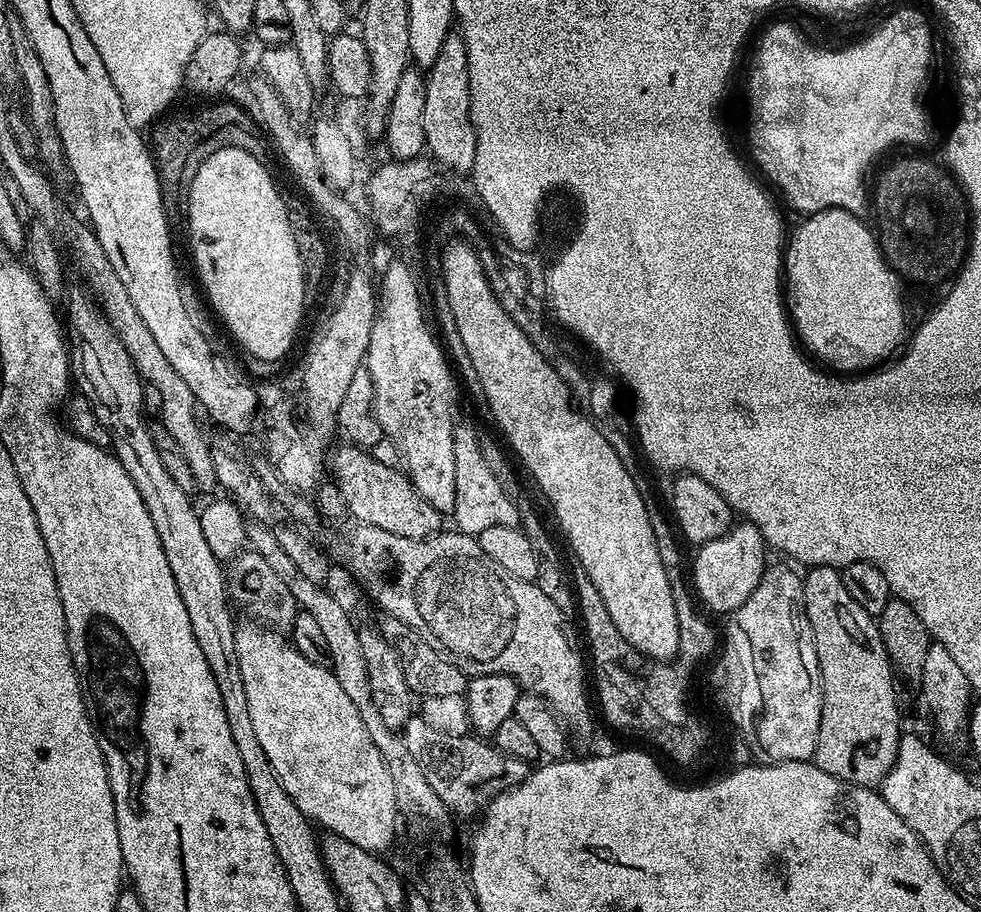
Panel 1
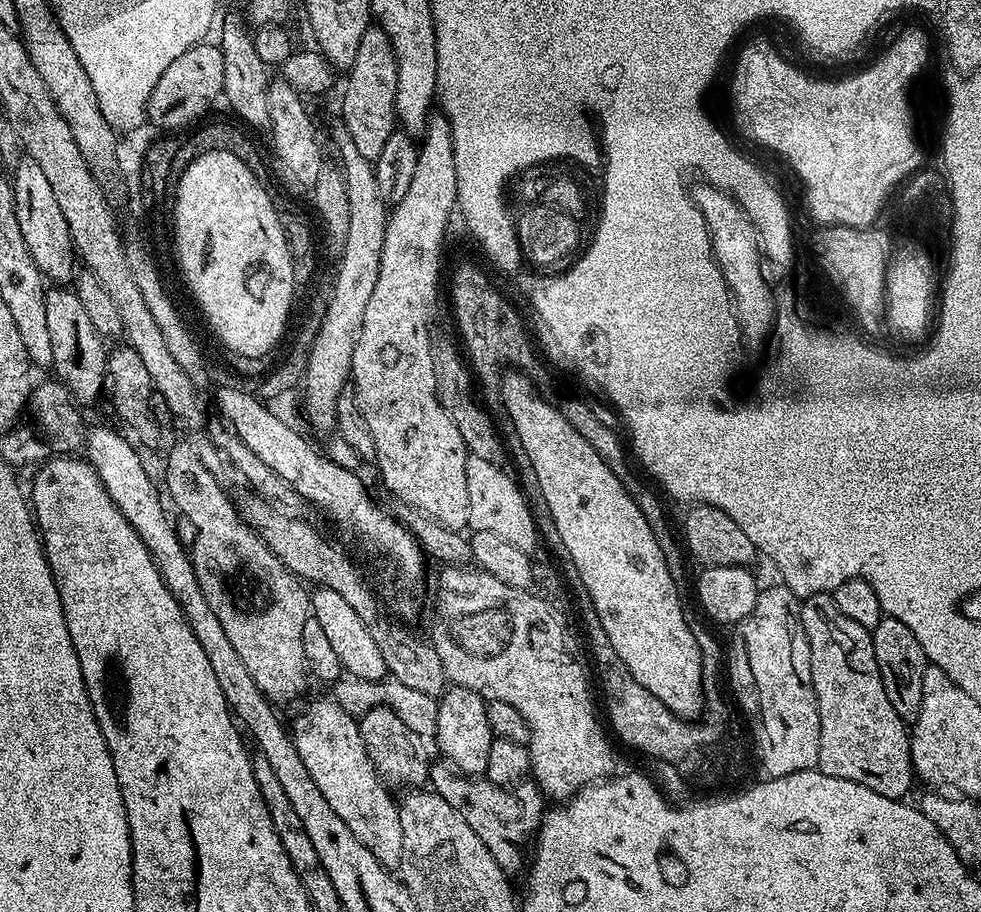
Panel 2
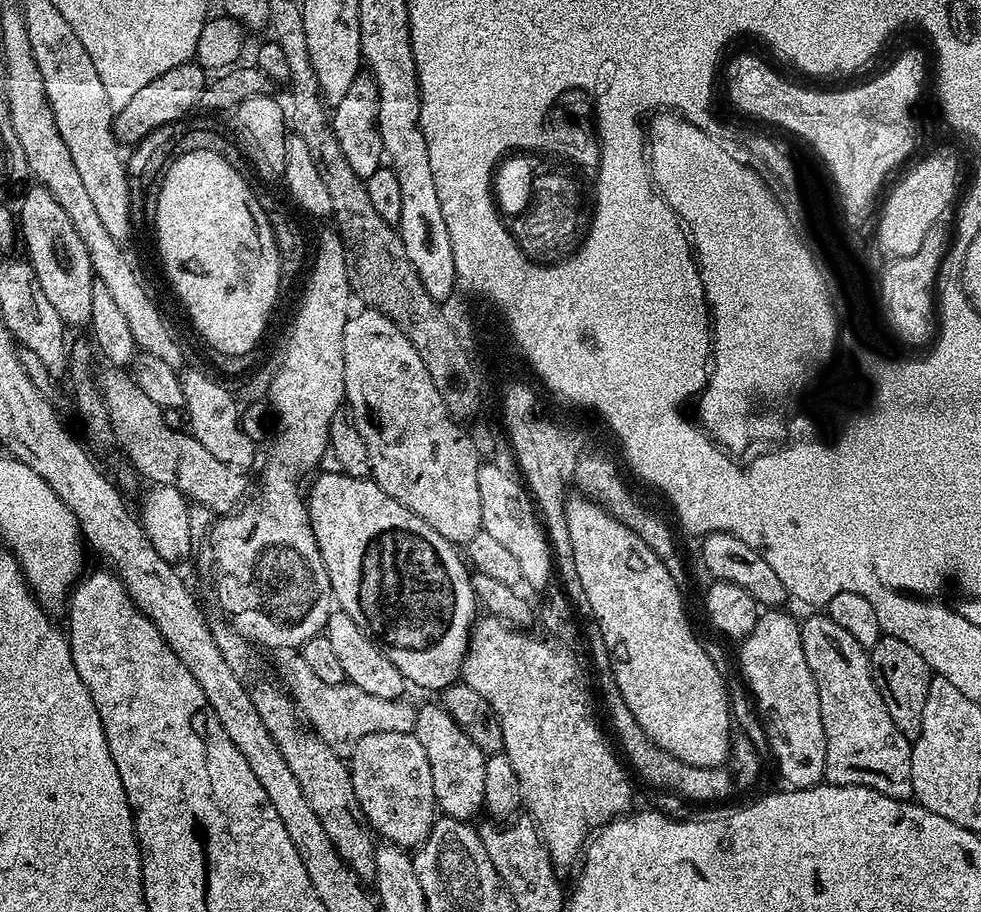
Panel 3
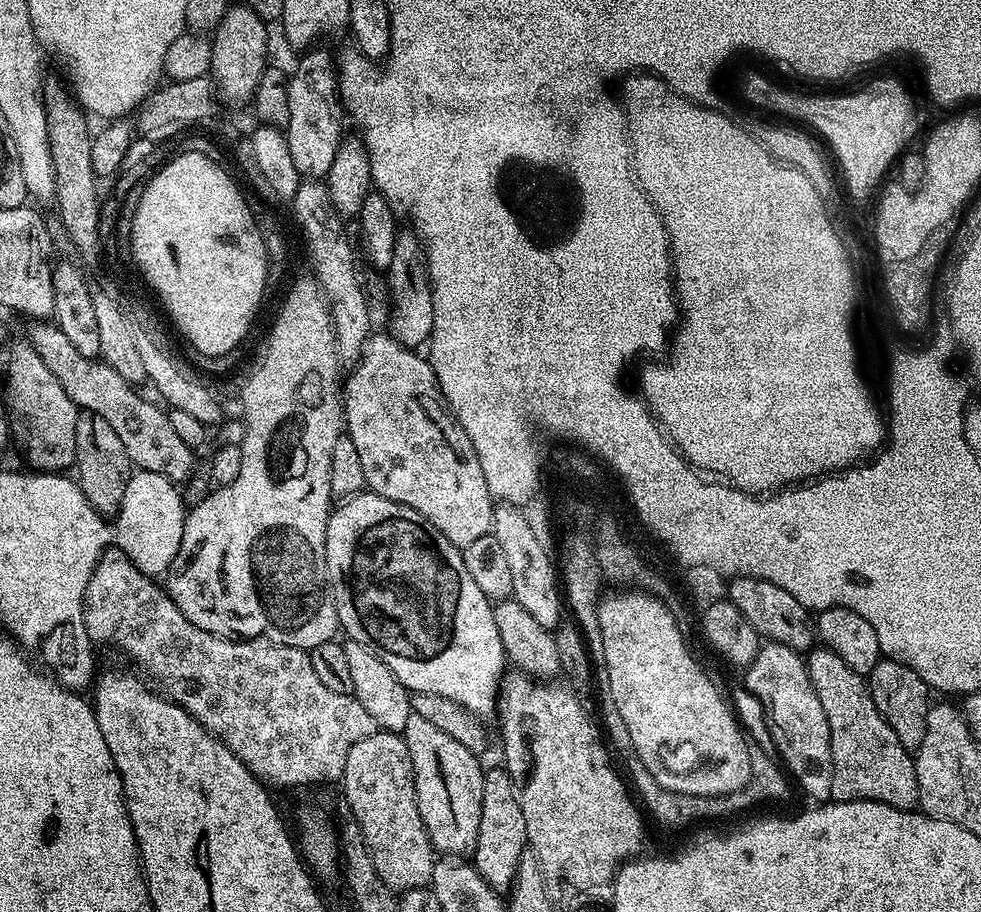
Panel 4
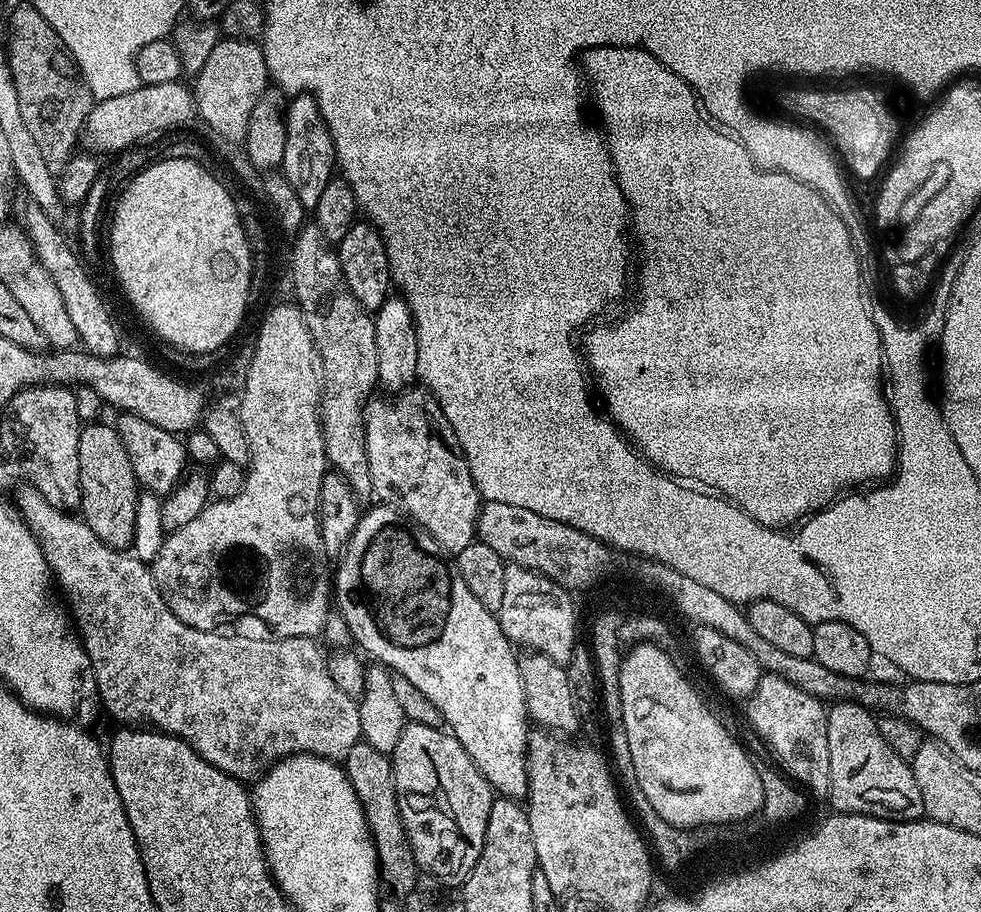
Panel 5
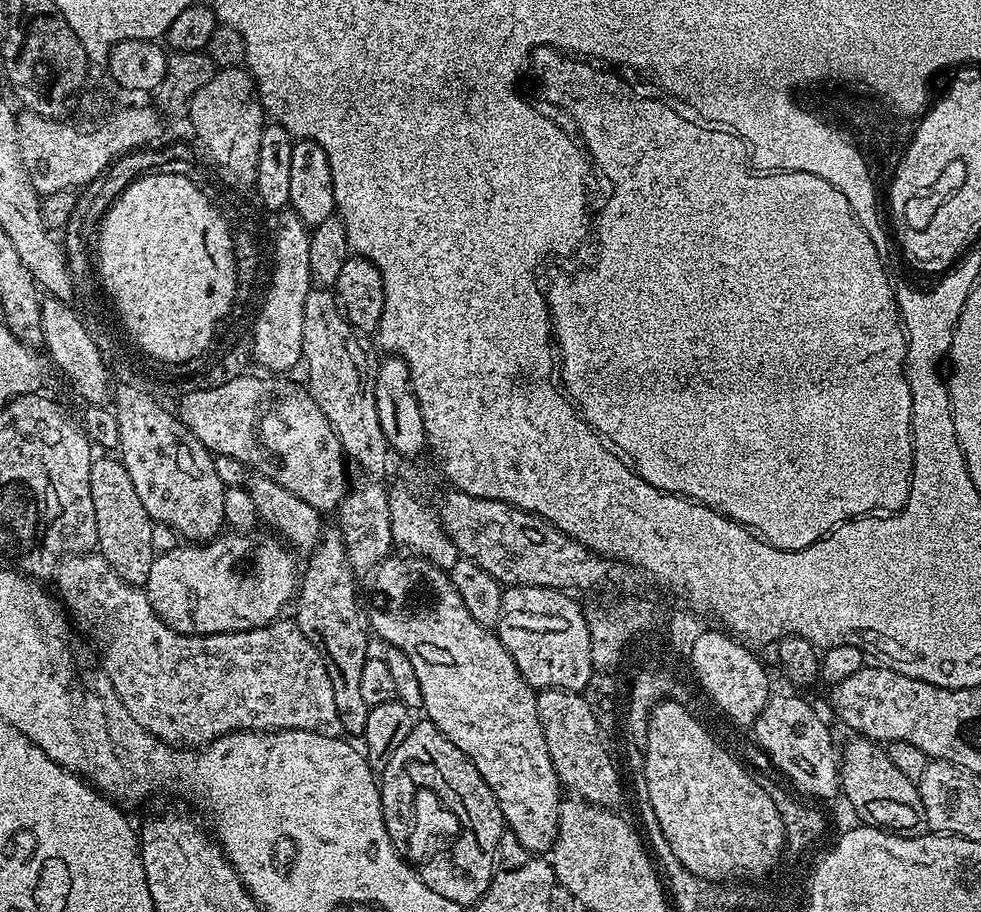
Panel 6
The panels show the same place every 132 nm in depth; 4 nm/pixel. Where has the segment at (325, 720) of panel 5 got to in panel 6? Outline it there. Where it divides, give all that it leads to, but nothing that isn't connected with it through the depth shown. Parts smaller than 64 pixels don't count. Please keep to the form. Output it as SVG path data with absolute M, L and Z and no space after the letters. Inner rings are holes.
M77 554L63 557L56 566L55 580L56 588L60 591L59 599L70 617L71 623L90 641L91 647L98 657L99 667L104 669L106 678L110 678L110 686L114 686L114 694L118 694L118 698L122 698L122 706L126 706L126 714L130 714L130 718L134 718L134 722L138 722L138 726L142 726L142 730L146 730L151 736L157 736L158 739L165 740L167 744L173 746L199 750L204 745L215 742L218 737L231 732L306 730L307 732L317 732L323 736L340 736L344 732L342 722L338 718L338 706L334 706L334 686L326 657L314 642L310 642L310 638L306 638L306 634L302 634L300 627L291 619L277 618L272 623L265 624L263 628L247 628L245 632L219 632L209 636L187 636L166 626L166 622L162 622L158 618L154 606L150 606L147 591L143 587L127 584L122 578L118 578L115 570L99 554Z

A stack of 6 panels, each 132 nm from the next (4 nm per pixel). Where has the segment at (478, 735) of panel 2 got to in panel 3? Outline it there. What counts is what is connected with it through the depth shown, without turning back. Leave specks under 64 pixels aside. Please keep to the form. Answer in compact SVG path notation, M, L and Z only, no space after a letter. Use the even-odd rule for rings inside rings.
M433 702L433 704L420 704L416 712L416 738L425 747L426 755L430 764L436 764L440 770L436 776L440 778L440 790L442 800L446 806L443 815L462 820L471 821L472 815L476 811L484 808L484 787L486 786L486 770L484 761L486 759L484 752L470 742L470 738L450 718L450 714L444 709L443 704Z

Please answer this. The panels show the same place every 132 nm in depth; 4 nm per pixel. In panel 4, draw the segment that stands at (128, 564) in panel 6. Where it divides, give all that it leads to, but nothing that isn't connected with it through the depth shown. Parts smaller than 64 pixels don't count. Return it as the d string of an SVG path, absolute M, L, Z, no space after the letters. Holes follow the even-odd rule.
M81 411L76 431L74 476L82 494L86 494L86 502L94 506L98 515L105 518L117 515L122 506L122 498L125 497L126 484L130 482L133 471L134 465L130 454L126 454L126 446L122 446L122 441L106 423L106 418L93 412Z

